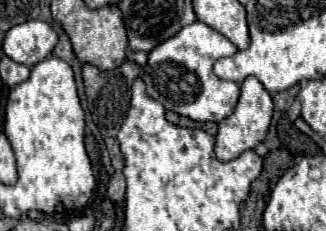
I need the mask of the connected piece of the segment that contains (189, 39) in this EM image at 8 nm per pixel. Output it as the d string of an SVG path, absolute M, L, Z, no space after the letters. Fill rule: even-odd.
M194 21L182 27L178 35L166 39L148 53L148 61L142 67L142 81L146 83L146 95L162 103L166 111L174 111L192 121L222 121L228 117L238 101L240 85L232 81L222 81L212 73L212 65L222 55L236 53L236 47L220 33L208 25Z

